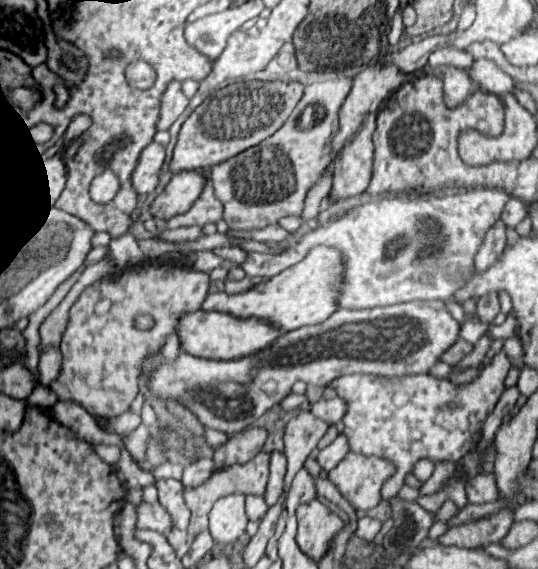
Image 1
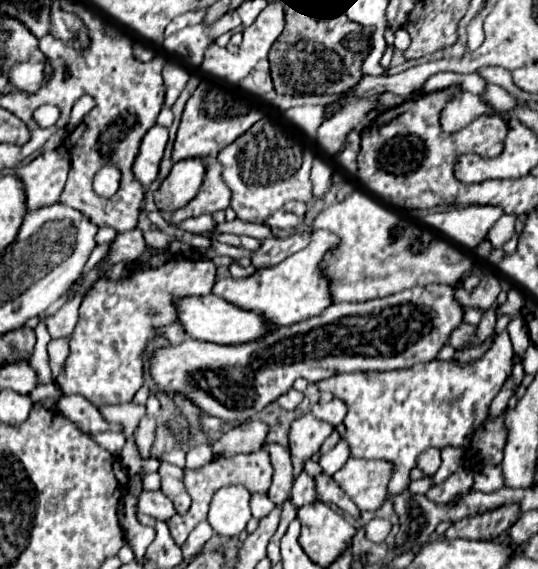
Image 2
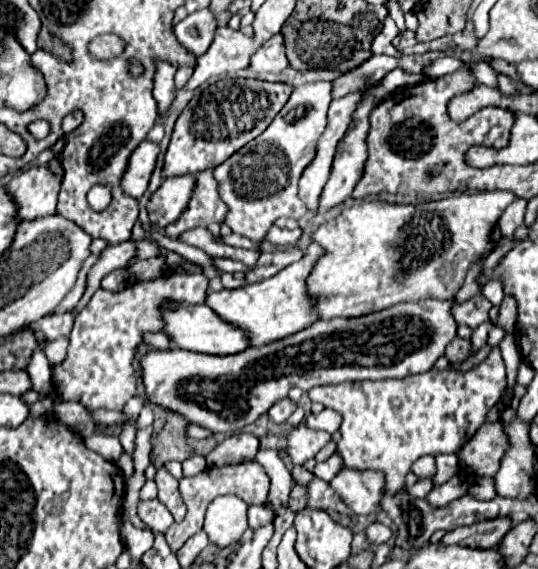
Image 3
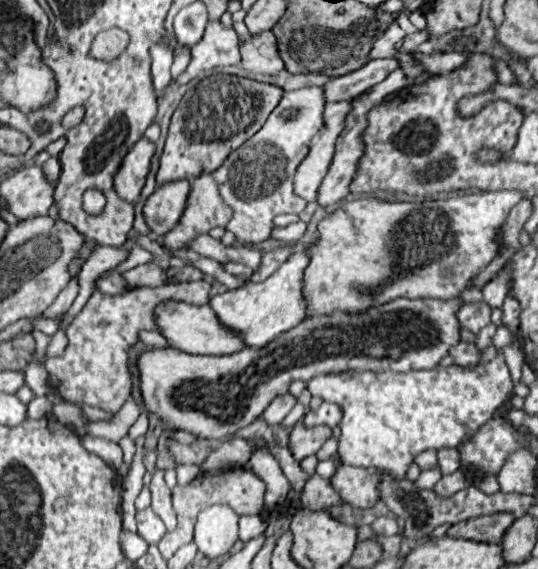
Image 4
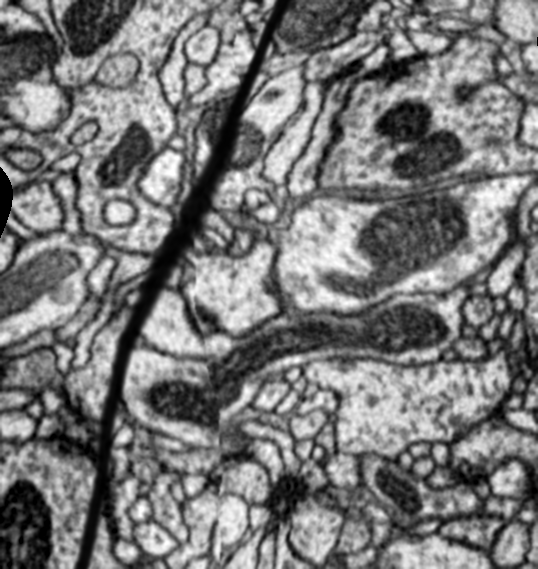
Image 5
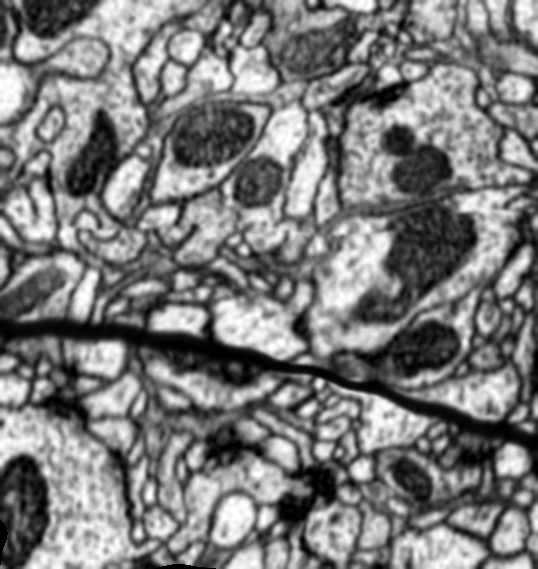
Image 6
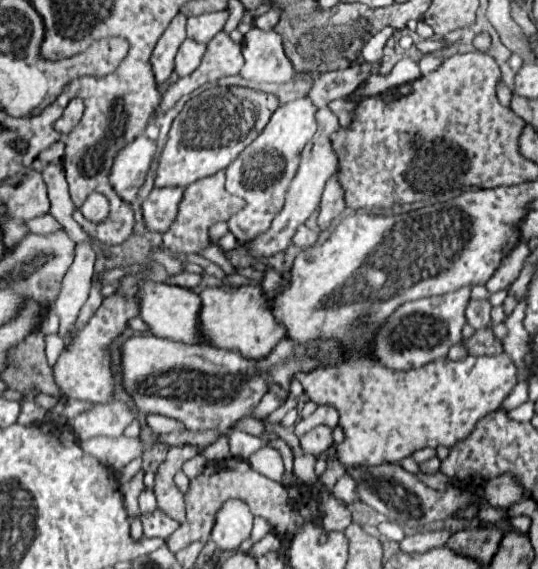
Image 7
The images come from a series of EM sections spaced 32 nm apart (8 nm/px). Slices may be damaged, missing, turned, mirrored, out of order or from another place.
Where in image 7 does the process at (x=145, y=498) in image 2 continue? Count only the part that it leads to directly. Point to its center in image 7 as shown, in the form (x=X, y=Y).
(x=156, y=525)

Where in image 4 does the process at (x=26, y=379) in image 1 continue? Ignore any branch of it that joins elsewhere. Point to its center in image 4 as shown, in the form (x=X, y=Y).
(x=8, y=382)

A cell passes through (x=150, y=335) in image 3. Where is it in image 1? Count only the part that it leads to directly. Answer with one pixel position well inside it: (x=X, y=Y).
(x=172, y=348)

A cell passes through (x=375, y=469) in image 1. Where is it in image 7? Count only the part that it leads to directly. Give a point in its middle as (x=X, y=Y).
(x=345, y=489)

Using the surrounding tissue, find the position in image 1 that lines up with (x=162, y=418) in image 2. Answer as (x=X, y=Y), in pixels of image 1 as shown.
(x=157, y=431)

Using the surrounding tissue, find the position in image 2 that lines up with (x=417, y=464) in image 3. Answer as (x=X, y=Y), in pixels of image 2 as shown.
(x=422, y=456)

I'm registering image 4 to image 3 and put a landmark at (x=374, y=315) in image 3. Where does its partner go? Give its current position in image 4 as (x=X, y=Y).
(x=374, y=307)

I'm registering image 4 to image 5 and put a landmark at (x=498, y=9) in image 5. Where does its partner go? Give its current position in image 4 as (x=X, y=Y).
(x=507, y=22)

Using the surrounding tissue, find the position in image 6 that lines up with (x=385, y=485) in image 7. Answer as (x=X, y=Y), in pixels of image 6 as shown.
(x=398, y=463)

